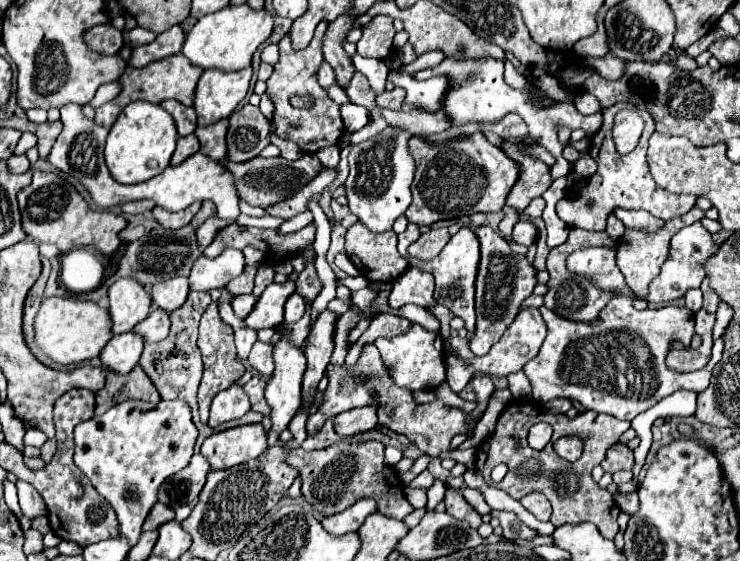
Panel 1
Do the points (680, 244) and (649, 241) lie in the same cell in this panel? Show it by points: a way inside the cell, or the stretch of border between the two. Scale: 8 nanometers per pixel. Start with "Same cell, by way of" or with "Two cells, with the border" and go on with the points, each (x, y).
Two cells, with the border (644, 298), (648, 294), (649, 284), (659, 275), (662, 265), (668, 258), (671, 238), (685, 226), (700, 221)

